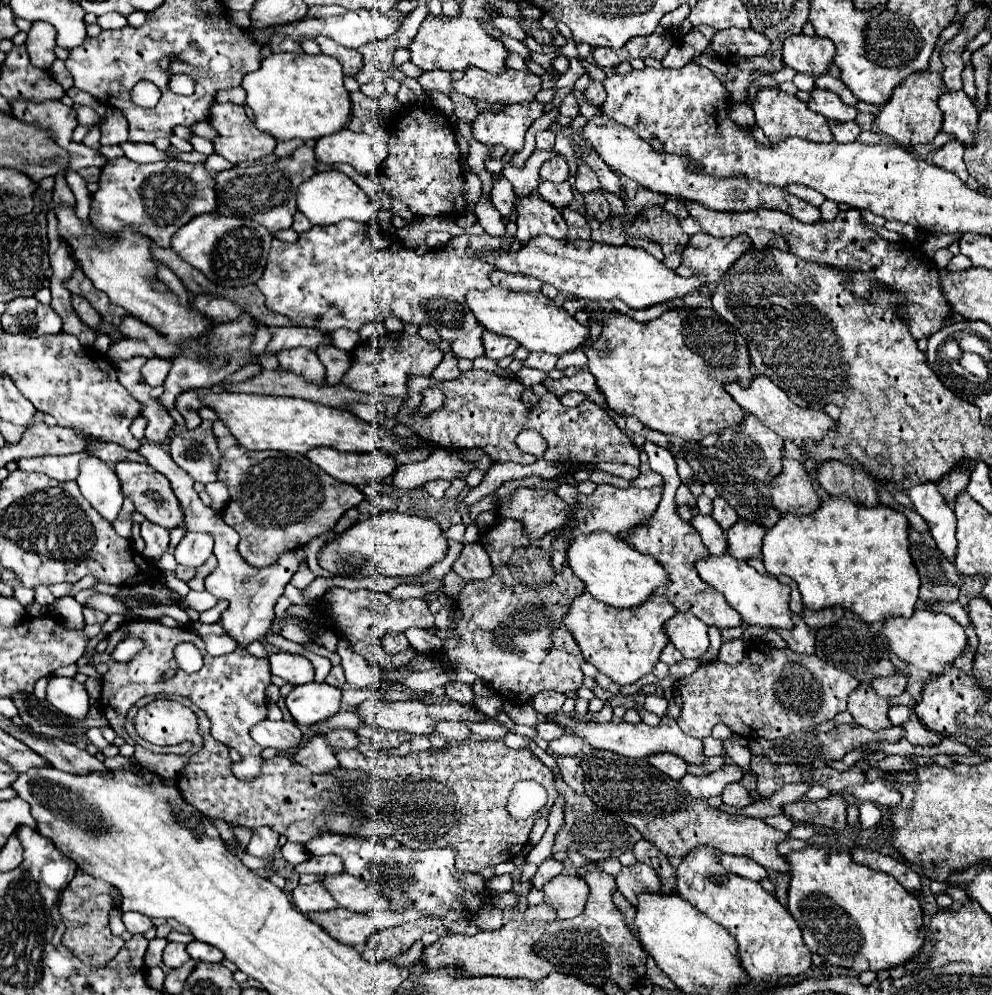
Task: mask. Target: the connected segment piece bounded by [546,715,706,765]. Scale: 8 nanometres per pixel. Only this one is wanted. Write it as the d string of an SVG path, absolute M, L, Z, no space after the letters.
M552 715L546 717L546 721L552 721L556 725L560 725L562 729L566 729L568 735L580 737L584 739L590 747L594 749L606 749L612 753L618 753L622 757L634 757L634 759L646 759L652 753L674 753L678 757L682 757L686 763L694 763L700 765L706 757L702 755L702 741L688 737L682 733L682 729L678 727L678 723L674 719L670 719L668 715L662 719L660 725L650 727L646 723L638 723L638 725L630 725L630 723L594 723L594 721L586 721L582 717L570 717L570 715Z

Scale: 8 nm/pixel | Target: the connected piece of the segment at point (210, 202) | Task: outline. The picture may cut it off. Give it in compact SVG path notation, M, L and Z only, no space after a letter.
M128 157L112 159L104 165L98 181L98 191L92 195L90 221L96 229L106 233L120 233L126 227L134 227L138 233L146 235L160 247L170 247L170 237L192 217L210 213L216 209L214 193L214 171L208 171L204 163L182 163L176 159L158 163L134 163Z

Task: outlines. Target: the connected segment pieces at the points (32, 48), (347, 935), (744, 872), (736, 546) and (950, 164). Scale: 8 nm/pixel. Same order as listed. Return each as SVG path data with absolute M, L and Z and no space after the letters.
M44 21L32 23L32 29L28 31L28 37L26 37L26 47L32 59L32 65L40 69L50 69L52 63L56 61L56 55L54 55L56 31Z
M338 907L332 911L308 913L308 919L320 925L330 937L350 947L366 945L370 935L380 931L380 913L352 913Z
M720 855L720 865L730 871L730 873L736 873L740 877L746 877L746 879L752 879L752 881L760 881L760 879L766 879L768 873L764 867L760 867L758 863L754 863L752 859L748 857L734 857L734 855Z
M738 521L726 533L728 539L728 555L748 561L752 557L762 557L762 537L766 535L764 527L756 527L754 523Z
M948 141L944 147L934 151L932 163L940 169L956 173L966 183L968 171L966 171L966 165L962 161L962 155L964 155L964 145L960 141Z

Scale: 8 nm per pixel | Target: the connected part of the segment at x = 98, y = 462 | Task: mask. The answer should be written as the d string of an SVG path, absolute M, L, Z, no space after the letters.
M90 455L80 463L80 477L78 477L78 487L82 495L96 507L96 511L114 523L118 517L118 511L122 507L122 491L116 473L110 469L108 463L102 459Z

